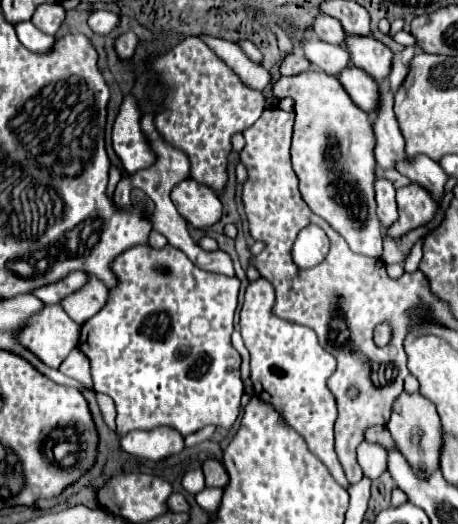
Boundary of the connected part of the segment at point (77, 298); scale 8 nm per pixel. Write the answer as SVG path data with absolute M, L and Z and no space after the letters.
M88 273L86 285L80 287L78 291L70 293L68 297L64 297L60 301L60 305L64 307L64 311L68 313L70 319L74 319L76 323L84 323L84 321L88 321L88 317L92 317L100 311L100 307L104 305L106 299L108 299L108 287L96 275Z

